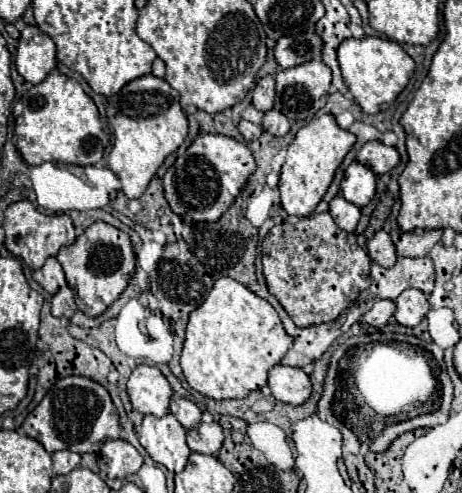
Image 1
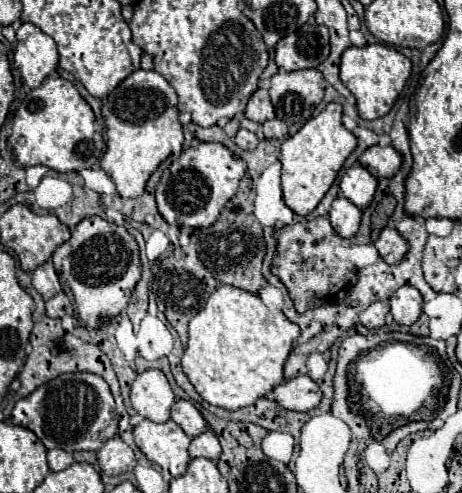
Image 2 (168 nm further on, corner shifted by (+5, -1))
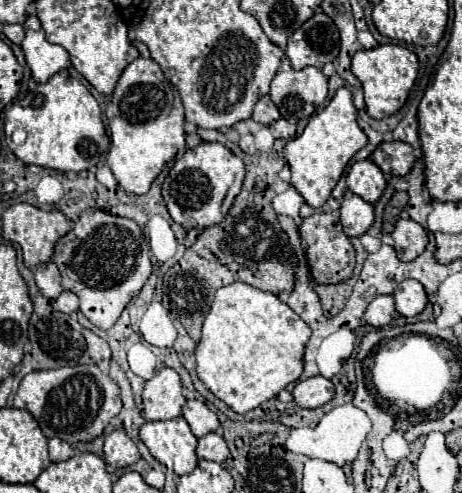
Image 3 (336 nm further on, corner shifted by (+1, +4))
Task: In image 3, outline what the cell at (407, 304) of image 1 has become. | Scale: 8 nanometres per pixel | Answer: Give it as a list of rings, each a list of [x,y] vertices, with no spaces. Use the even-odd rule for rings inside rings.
[[[404,280],[402,284],[398,284],[392,296],[396,300],[396,310],[406,318],[420,314],[428,304],[424,286],[418,280]]]

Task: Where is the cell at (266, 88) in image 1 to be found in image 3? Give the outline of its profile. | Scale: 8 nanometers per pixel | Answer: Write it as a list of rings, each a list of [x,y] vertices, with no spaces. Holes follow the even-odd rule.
[[[262,96],[262,98],[258,98],[258,102],[256,102],[256,106],[254,106],[252,118],[254,118],[256,122],[260,122],[260,124],[270,124],[270,122],[274,122],[274,120],[280,118],[280,112],[278,112],[278,108],[274,106],[274,102],[272,102],[270,96]]]

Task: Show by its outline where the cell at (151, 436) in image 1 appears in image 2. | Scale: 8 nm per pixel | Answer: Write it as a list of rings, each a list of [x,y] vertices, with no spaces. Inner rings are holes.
[[[140,421],[134,427],[134,443],[148,457],[148,461],[170,471],[172,477],[180,477],[186,473],[190,463],[190,437],[174,421]]]

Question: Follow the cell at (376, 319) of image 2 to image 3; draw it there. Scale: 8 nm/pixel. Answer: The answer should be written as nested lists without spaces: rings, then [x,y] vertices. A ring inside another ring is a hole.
[[[376,296],[370,302],[370,306],[366,308],[364,320],[366,320],[366,324],[370,324],[374,328],[382,328],[382,326],[392,322],[392,314],[394,314],[392,296]]]

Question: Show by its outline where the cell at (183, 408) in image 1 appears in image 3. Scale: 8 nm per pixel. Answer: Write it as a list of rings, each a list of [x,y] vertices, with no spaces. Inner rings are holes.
[[[186,400],[186,404],[182,406],[182,416],[186,418],[196,438],[202,438],[204,434],[216,432],[220,428],[216,414],[200,400]]]

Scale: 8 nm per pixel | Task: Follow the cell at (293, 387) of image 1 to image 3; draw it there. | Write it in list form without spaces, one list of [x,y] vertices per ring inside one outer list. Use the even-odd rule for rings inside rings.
[[[312,376],[298,382],[292,396],[300,408],[318,408],[334,398],[334,384],[324,376]]]

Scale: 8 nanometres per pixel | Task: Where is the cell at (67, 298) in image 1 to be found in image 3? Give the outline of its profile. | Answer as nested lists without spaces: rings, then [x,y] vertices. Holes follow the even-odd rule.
[[[84,210],[74,228],[54,246],[52,262],[60,268],[62,292],[54,300],[54,308],[64,314],[78,310],[98,328],[112,328],[126,304],[142,290],[152,272],[150,246],[142,228],[128,218],[108,214],[104,210]]]

